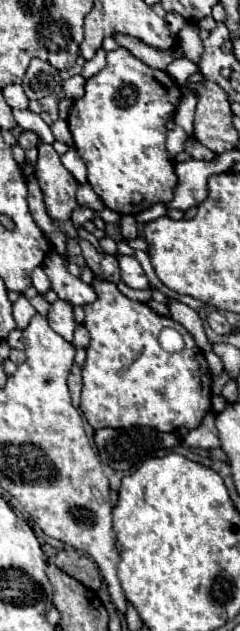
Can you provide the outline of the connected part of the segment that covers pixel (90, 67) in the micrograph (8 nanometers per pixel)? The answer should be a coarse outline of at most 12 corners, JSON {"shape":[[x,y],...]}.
{"shape":[[105,51],[95,53],[85,63],[81,75],[85,79],[97,75],[105,67]]}

